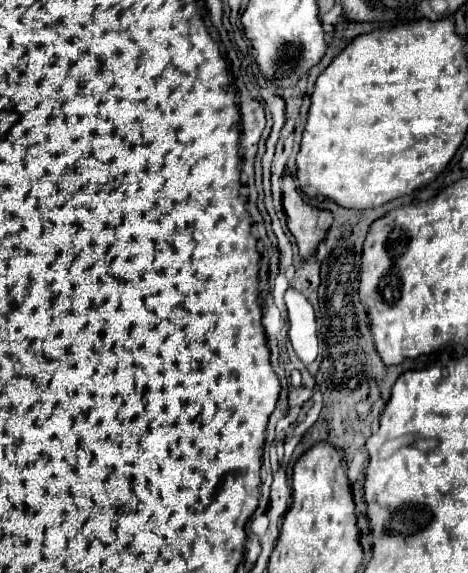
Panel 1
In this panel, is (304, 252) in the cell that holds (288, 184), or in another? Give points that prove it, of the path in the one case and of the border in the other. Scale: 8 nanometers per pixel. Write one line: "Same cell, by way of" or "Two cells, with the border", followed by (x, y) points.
Same cell, by way of (301, 235)

